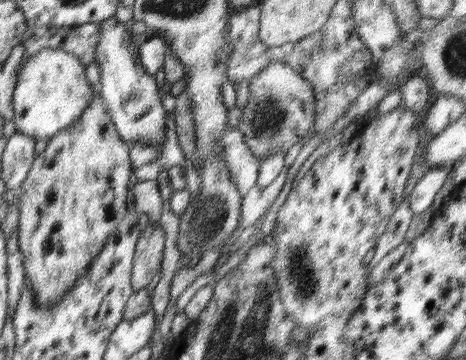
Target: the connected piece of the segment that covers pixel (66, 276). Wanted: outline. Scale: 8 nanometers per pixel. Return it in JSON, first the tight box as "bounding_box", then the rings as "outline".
{"bounding_box":[16,93,134,307],"outline":[[[98,93],[90,100],[89,106],[84,109],[84,113],[80,115],[80,119],[72,123],[70,127],[62,129],[60,133],[56,133],[55,136],[49,138],[44,151],[36,155],[27,178],[16,189],[19,203],[18,243],[24,259],[23,265],[26,281],[28,281],[28,284],[32,288],[35,304],[42,307],[49,306],[50,304],[55,304],[62,296],[65,296],[75,286],[75,281],[79,280],[79,277],[83,276],[84,272],[90,270],[92,261],[102,251],[108,236],[115,231],[120,220],[130,211],[127,206],[127,195],[130,191],[130,177],[134,171],[134,167],[129,158],[129,149],[130,143],[120,139],[120,136],[118,136],[115,126],[112,124],[111,117],[105,111],[101,95]]]}

